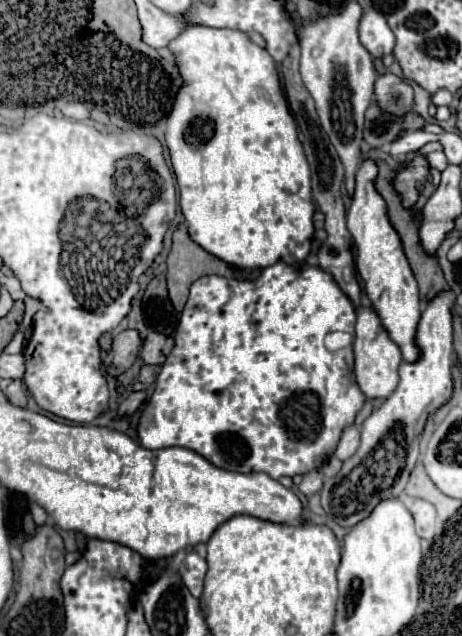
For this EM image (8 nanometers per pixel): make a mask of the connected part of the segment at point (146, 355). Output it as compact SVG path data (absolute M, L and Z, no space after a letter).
M149 333L143 339L143 349L141 349L141 359L147 365L163 365L165 357L171 353L173 349L173 339L165 337L163 333Z

